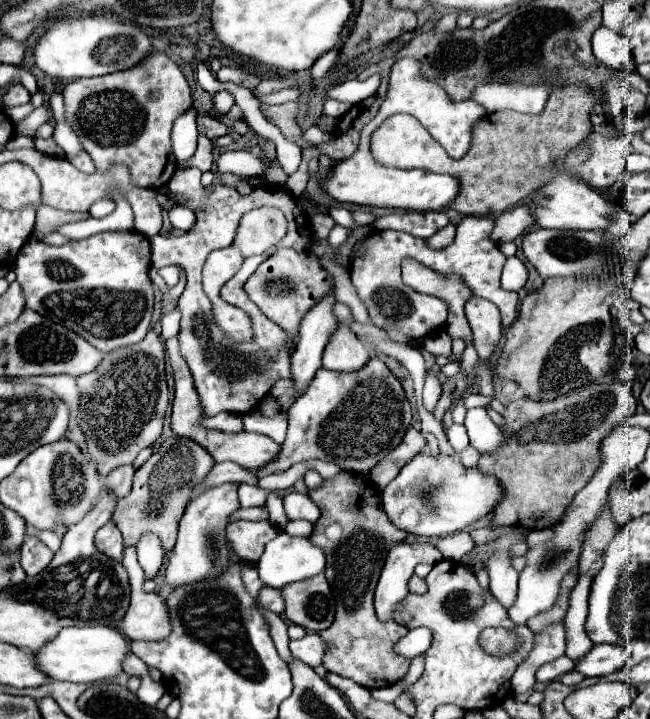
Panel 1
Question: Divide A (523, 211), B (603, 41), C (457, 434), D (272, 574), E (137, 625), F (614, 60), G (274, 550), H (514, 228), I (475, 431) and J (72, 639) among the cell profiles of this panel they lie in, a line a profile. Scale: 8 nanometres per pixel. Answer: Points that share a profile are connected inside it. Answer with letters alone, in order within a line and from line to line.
A H
B F
C
D G
E
I
J

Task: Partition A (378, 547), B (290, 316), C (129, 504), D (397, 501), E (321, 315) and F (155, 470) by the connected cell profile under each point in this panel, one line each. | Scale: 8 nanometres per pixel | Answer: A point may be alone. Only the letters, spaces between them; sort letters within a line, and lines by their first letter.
A
B
C F
D
E

